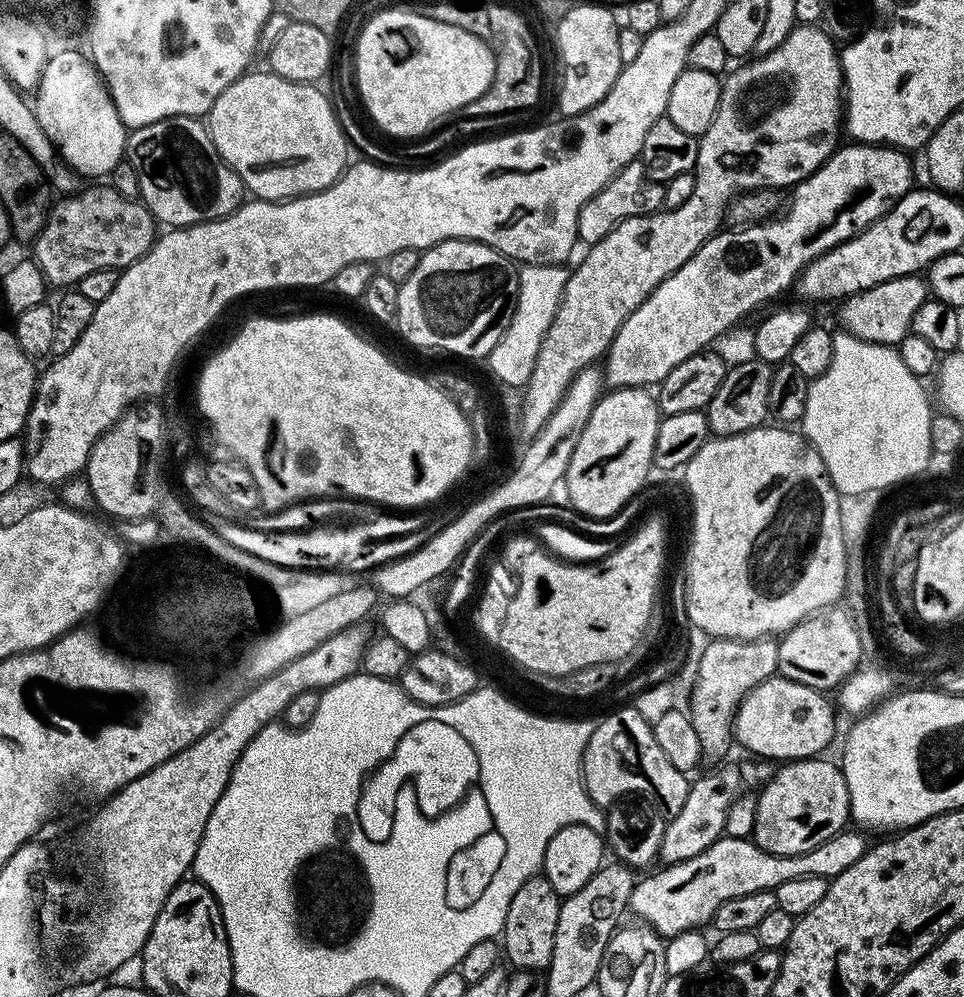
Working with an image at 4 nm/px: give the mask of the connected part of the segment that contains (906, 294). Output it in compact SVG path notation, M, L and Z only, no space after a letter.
M923 275L890 278L886 282L878 282L878 286L870 286L839 301L839 327L866 342L899 346L902 338L906 338L912 330L918 306L929 299L928 281Z

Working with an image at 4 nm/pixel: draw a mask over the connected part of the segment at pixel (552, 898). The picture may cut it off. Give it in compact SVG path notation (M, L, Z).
M543 874L531 876L522 886L518 886L518 894L514 894L510 910L506 910L502 933L502 952L506 960L513 964L513 969L540 974L550 966L561 899Z

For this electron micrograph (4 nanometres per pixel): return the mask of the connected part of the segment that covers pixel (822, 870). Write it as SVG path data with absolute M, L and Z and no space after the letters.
M848 826L843 832L826 838L826 842L822 842L822 846L814 846L814 850L810 850L806 854L779 856L762 850L756 845L755 839L739 840L725 834L715 840L709 848L702 850L702 854L694 854L694 858L686 858L686 862L664 864L649 871L645 875L649 875L645 880L637 879L628 899L628 907L631 915L636 915L633 917L637 921L647 924L661 938L700 930L705 927L703 924L707 925L711 921L714 910L718 910L718 906L722 906L722 902L727 902L730 898L738 898L742 894L754 894L754 890L774 890L778 886L782 886L782 882L790 882L790 878L817 876L831 881L832 877L842 874L842 870L850 870L850 866L854 866L854 862L858 862L858 858L866 855L870 847L870 840L863 835L867 836L863 831Z

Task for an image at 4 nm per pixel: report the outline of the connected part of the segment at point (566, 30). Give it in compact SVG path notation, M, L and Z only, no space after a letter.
M580 4L569 7L566 15L559 17L556 28L556 48L560 51L560 60L564 63L564 73L560 76L560 112L561 117L577 116L590 110L614 86L621 70L618 54L618 34L612 17L612 8L603 8L600 4Z

